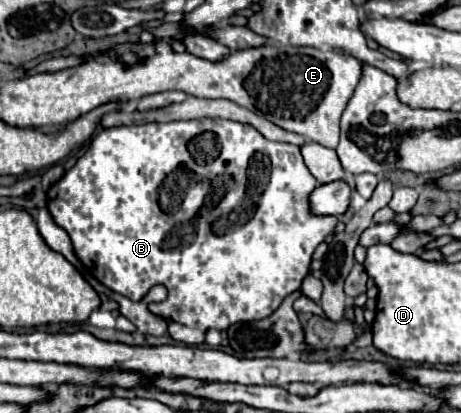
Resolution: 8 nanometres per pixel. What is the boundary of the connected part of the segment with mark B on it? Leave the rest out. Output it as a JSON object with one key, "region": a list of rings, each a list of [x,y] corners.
{"region":[[[193,119],[193,121],[169,121],[169,123],[145,123],[145,125],[131,125],[131,127],[109,127],[95,135],[87,147],[87,151],[77,159],[73,169],[69,169],[59,183],[55,183],[47,191],[47,207],[59,227],[63,227],[75,247],[75,255],[79,261],[111,291],[131,299],[141,301],[147,291],[163,283],[169,291],[169,297],[163,303],[149,303],[149,311],[161,315],[163,319],[177,321],[181,325],[197,327],[197,329],[229,329],[235,323],[243,321],[257,321],[269,317],[281,301],[301,287],[303,277],[309,273],[311,255],[321,241],[329,233],[333,233],[337,225],[335,215],[313,215],[309,211],[309,195],[313,187],[317,187],[317,179],[311,175],[307,165],[303,163],[301,149],[291,143],[279,143],[265,139],[255,127],[229,121],[229,119]]]}

